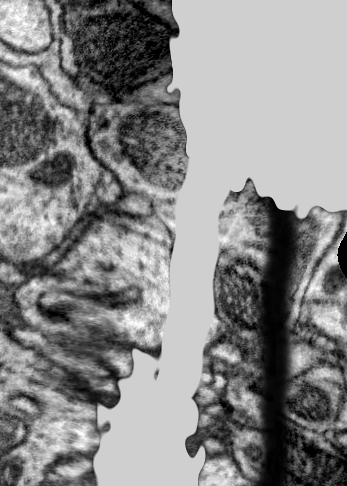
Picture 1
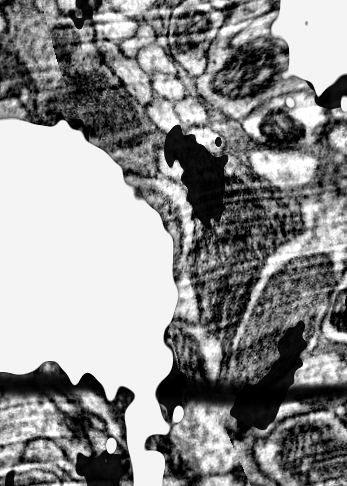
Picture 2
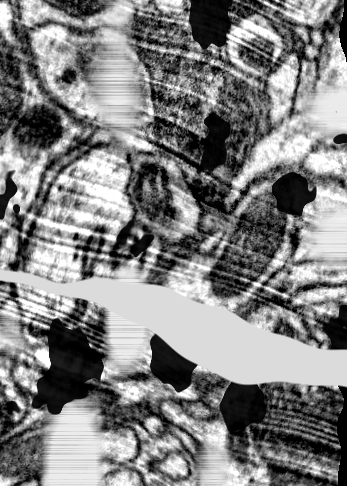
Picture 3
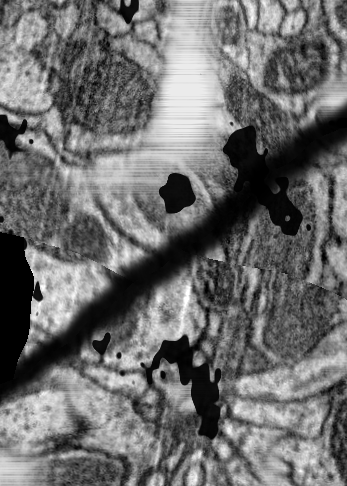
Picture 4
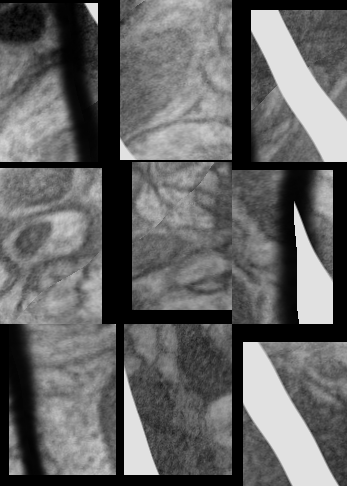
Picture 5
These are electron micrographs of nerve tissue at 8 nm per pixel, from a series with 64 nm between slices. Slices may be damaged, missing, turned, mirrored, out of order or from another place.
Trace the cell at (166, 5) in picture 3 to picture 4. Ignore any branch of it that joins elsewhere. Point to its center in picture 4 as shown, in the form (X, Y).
(225, 121)

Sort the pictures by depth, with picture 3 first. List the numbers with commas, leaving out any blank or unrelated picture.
3, 5, 4, 1, 2

